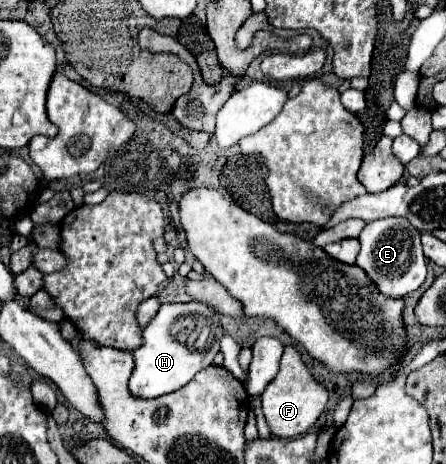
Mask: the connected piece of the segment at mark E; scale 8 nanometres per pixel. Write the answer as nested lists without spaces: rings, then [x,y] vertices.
[[[383,218],[367,224],[359,236],[361,250],[357,264],[385,298],[405,298],[425,282],[427,264],[421,250],[419,230],[407,218]]]

